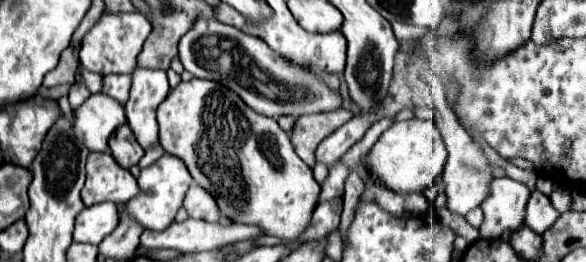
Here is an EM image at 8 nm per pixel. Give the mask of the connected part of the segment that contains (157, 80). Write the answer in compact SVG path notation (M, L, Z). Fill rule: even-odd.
M135 66L131 72L131 92L125 104L127 122L143 150L159 146L159 126L155 110L169 94L169 82L165 70Z

